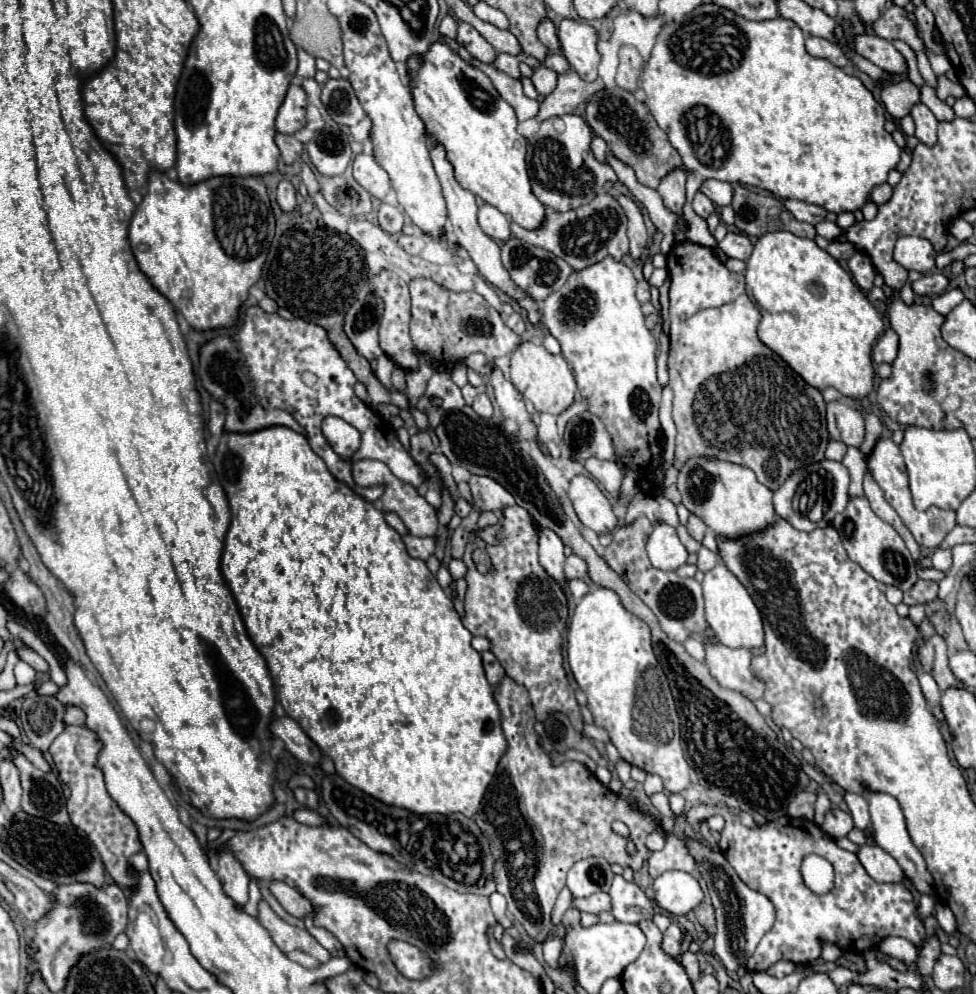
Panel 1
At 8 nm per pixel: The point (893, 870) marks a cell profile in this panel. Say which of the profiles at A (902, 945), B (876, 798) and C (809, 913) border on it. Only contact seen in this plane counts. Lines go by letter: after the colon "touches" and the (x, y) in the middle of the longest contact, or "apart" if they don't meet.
A: apart
B: touches (894, 860)
C: touches (871, 876)

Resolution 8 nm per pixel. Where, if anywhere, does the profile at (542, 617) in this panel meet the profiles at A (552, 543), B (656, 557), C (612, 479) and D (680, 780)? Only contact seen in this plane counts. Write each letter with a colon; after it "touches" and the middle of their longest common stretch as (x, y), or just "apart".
A: touches (541, 564)
B: apart
C: apart
D: touches (568, 619)

